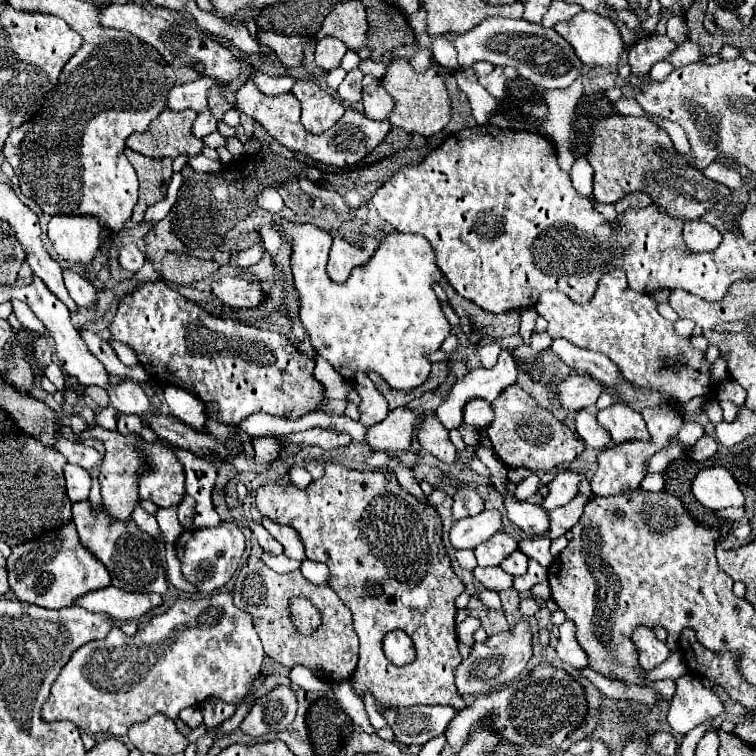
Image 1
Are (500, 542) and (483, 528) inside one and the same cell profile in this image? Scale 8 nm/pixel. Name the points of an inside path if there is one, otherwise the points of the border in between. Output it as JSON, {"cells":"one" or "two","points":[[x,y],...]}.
{"cells":"two","points":[[473,550],[503,529]]}

